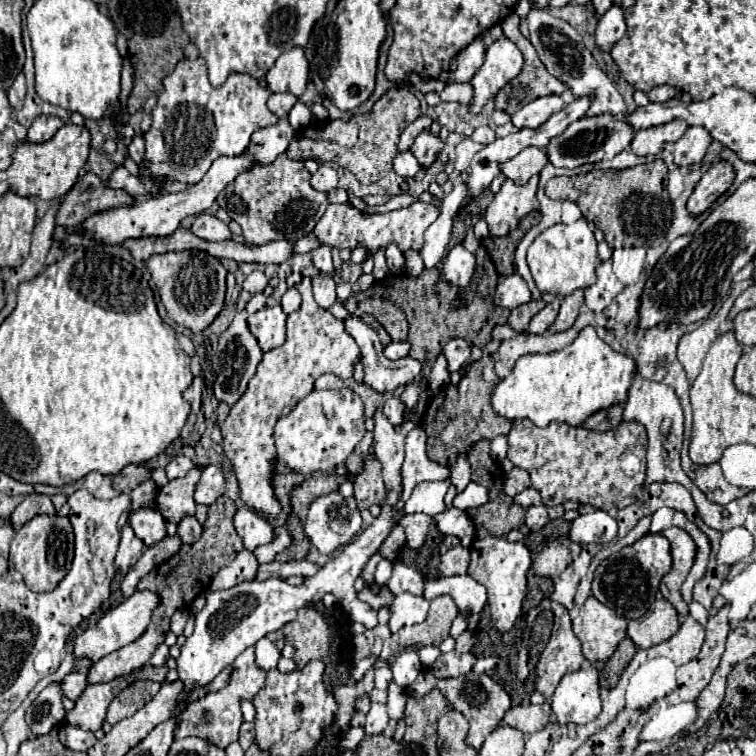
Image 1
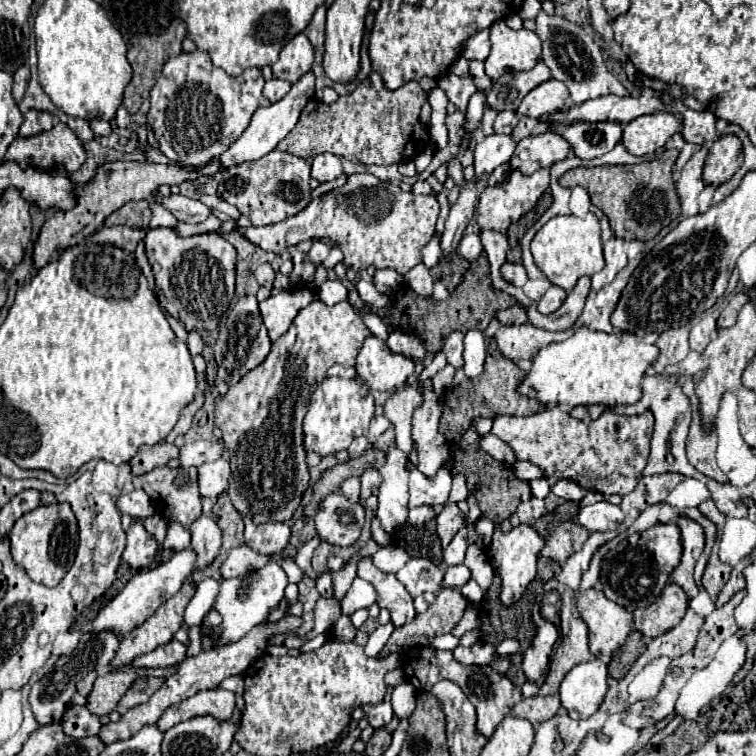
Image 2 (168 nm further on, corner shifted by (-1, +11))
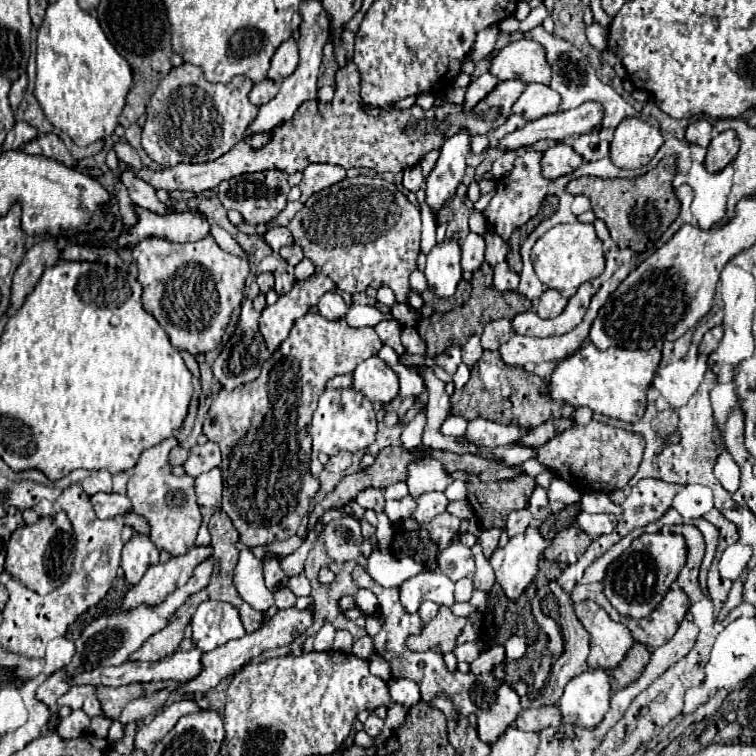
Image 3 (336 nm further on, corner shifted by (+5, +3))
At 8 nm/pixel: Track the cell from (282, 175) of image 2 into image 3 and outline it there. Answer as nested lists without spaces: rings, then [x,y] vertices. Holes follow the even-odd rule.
[[[267,170],[267,172],[255,172],[255,174],[243,174],[231,180],[225,180],[217,186],[217,196],[221,204],[229,210],[239,210],[247,224],[263,224],[267,220],[277,218],[277,214],[287,204],[287,194],[291,186],[287,184],[287,174],[279,170]]]

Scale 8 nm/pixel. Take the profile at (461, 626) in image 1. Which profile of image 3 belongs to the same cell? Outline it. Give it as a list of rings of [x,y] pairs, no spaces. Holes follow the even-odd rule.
[[[463,578],[455,584],[455,600],[457,602],[467,602],[473,594],[473,582],[471,578]]]

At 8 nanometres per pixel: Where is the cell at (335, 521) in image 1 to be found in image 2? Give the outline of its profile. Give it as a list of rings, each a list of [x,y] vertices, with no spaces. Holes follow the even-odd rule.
[[[341,492],[329,494],[315,516],[317,536],[335,546],[351,546],[365,520],[365,510],[359,502],[351,502]]]

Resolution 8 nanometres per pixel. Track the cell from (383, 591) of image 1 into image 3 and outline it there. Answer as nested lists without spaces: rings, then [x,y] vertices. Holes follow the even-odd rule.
[[[355,566],[353,580],[361,588],[369,588],[379,598],[379,616],[383,620],[383,628],[373,638],[373,644],[375,644],[375,652],[391,664],[393,678],[409,678],[409,680],[417,682],[419,688],[421,688],[421,700],[423,702],[433,700],[433,696],[437,696],[437,694],[445,694],[447,698],[453,700],[455,712],[457,712],[459,718],[465,718],[469,714],[477,716],[479,738],[483,742],[487,742],[487,744],[497,742],[497,738],[521,714],[521,704],[519,704],[517,692],[509,684],[497,680],[493,674],[479,674],[479,676],[473,676],[471,672],[469,674],[463,674],[463,672],[453,674],[453,672],[447,670],[443,656],[437,652],[411,652],[407,648],[405,640],[409,635],[420,634],[423,622],[417,614],[407,614],[403,610],[403,606],[399,602],[399,588],[383,588],[383,586],[379,586],[361,566]]]

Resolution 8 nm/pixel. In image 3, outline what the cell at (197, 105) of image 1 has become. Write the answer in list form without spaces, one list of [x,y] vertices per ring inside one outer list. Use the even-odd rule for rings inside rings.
[[[195,64],[171,68],[147,106],[147,122],[141,136],[143,150],[161,166],[217,160],[247,136],[247,128],[257,116],[259,108],[247,98],[251,88],[253,82],[245,76],[235,76],[229,84],[221,84],[207,82]]]

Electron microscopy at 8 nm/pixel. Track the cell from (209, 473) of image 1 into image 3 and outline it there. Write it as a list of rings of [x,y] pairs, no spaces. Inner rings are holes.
[[[213,468],[195,478],[195,492],[199,506],[217,506],[221,502],[221,470]]]

